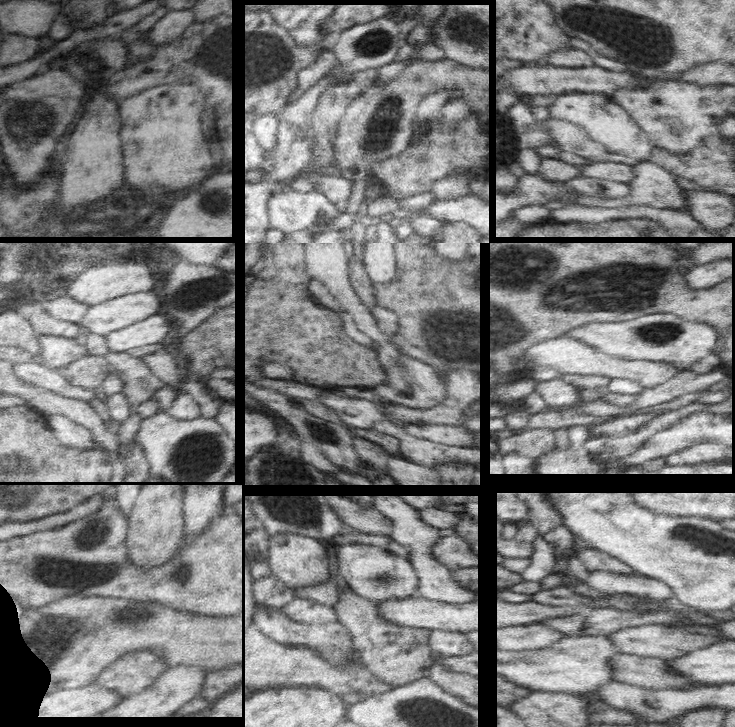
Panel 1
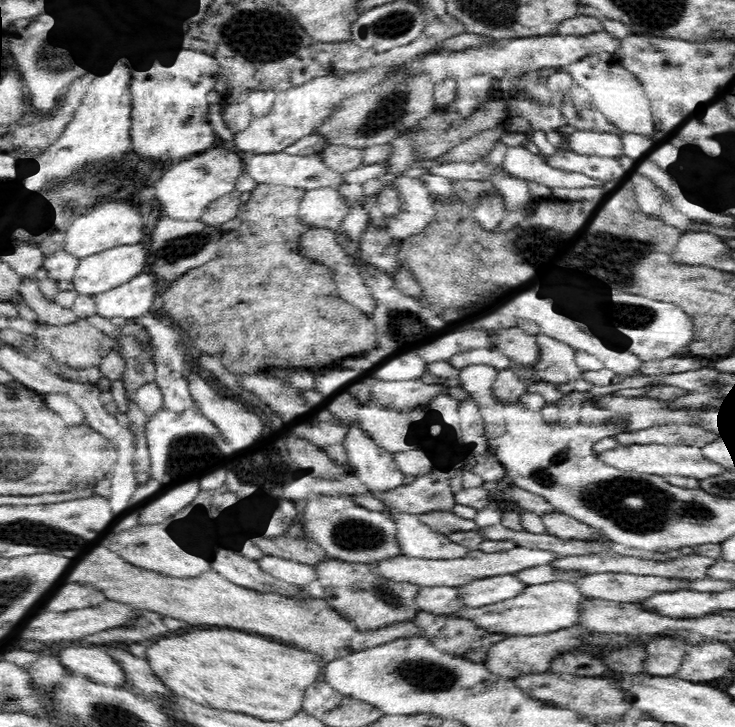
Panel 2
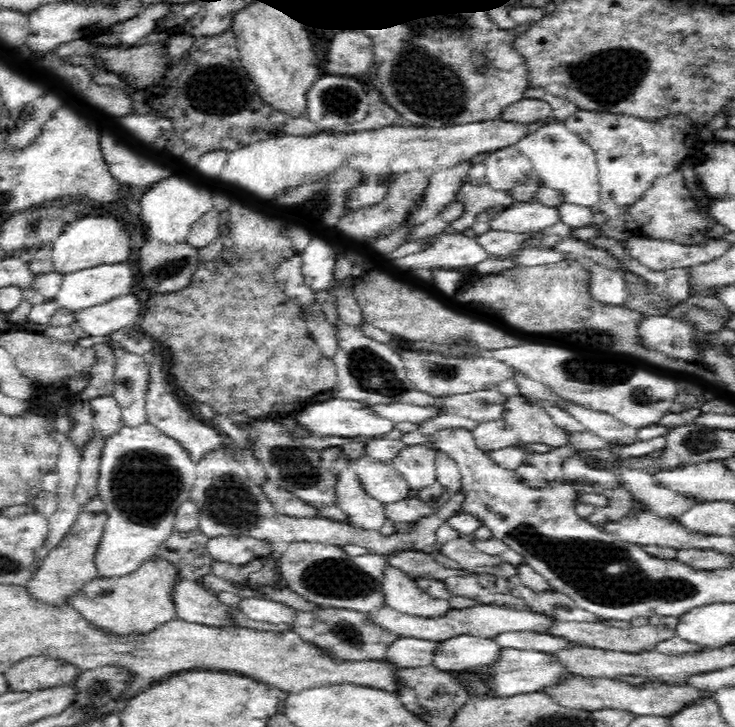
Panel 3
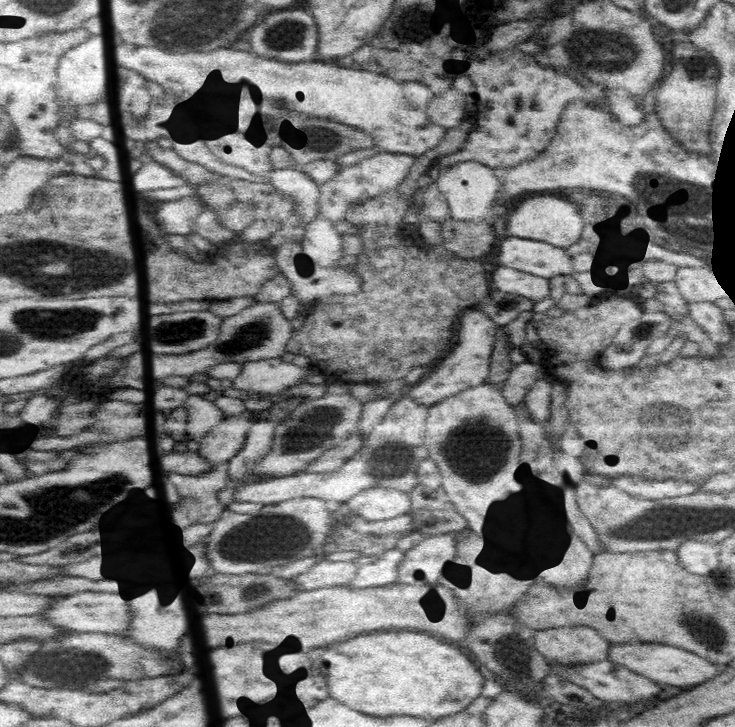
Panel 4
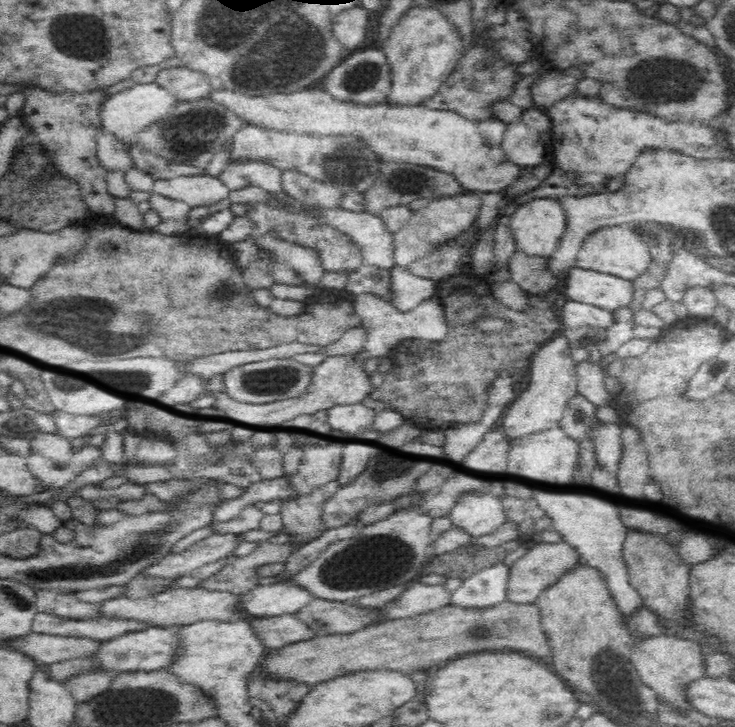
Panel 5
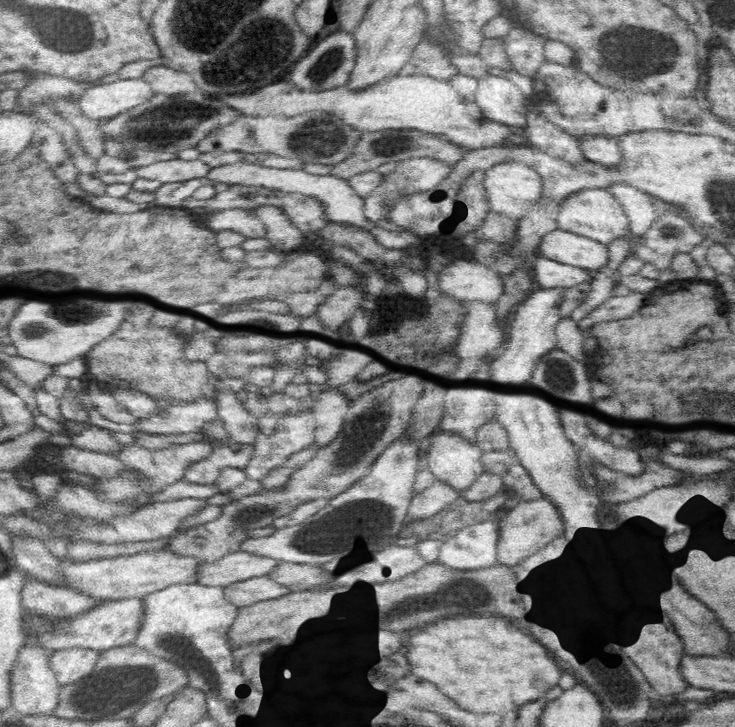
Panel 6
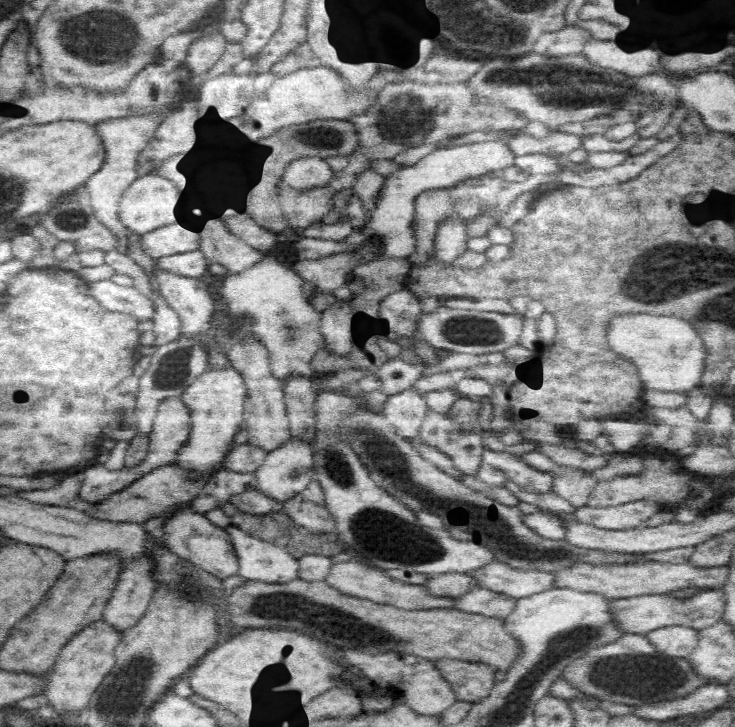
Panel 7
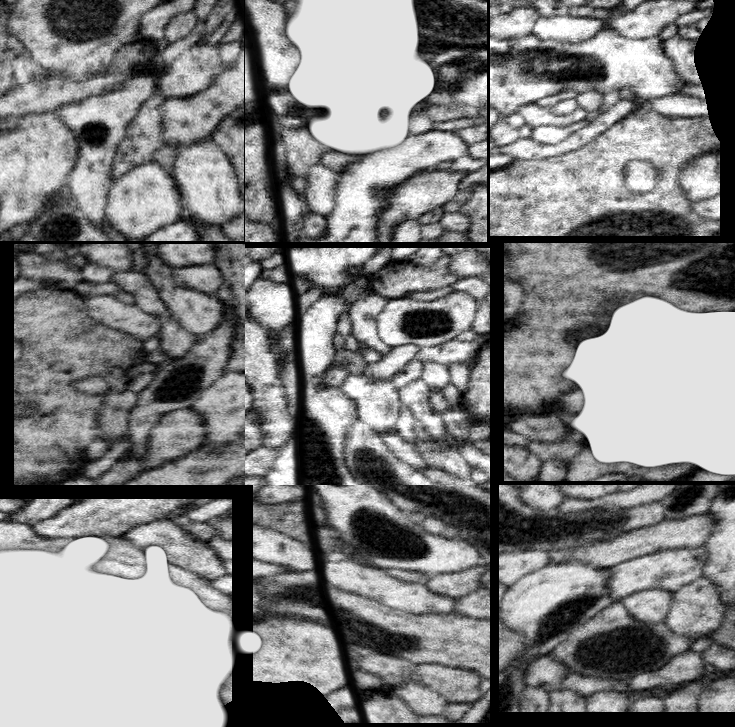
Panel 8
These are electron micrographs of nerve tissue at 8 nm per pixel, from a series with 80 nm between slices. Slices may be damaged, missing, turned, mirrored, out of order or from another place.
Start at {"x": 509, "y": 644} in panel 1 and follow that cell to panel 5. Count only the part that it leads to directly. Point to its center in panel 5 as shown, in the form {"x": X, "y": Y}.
{"x": 221, "y": 657}

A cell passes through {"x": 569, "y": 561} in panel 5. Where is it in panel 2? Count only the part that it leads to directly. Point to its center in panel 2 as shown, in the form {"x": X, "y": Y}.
{"x": 244, "y": 573}

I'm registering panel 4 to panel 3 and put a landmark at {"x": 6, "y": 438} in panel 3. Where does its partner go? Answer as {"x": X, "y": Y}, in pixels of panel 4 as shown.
{"x": 621, "y": 406}

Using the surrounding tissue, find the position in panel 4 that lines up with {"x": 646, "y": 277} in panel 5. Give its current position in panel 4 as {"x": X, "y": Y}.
{"x": 570, "y": 244}

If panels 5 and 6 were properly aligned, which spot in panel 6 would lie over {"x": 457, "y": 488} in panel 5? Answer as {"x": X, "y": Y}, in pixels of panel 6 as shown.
{"x": 437, "y": 445}

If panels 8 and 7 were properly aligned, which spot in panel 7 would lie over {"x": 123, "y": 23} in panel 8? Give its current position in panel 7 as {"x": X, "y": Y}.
{"x": 149, "y": 46}

